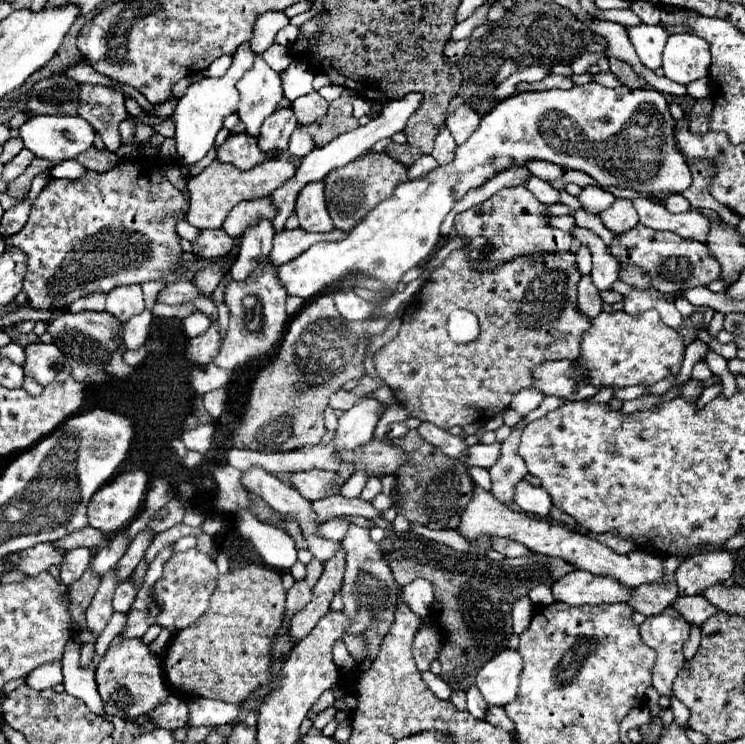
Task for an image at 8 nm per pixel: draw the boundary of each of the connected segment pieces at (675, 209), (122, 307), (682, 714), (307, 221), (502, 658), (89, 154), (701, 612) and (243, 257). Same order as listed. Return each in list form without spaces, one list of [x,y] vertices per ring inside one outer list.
[[[670,195],[666,199],[666,209],[672,211],[672,213],[684,213],[684,211],[688,211],[692,207],[690,207],[690,201],[686,197],[682,197],[682,195]]]
[[[140,285],[116,287],[106,295],[106,311],[116,315],[120,321],[128,321],[130,317],[144,311],[144,299]]]
[[[674,696],[671,697],[670,707],[673,711],[675,722],[682,726],[687,726],[690,717],[688,708]]]
[[[324,181],[308,183],[296,201],[296,215],[300,219],[300,227],[310,233],[330,233],[334,231],[332,219],[324,201]]]
[[[504,649],[482,667],[476,675],[476,687],[490,707],[504,707],[516,699],[520,669],[522,657],[512,649]]]
[[[90,147],[88,151],[84,151],[82,155],[76,157],[78,163],[82,163],[86,169],[96,169],[96,171],[106,171],[106,169],[112,169],[114,165],[118,165],[120,157],[114,153],[114,151],[108,151],[108,149],[102,149],[98,151],[96,147]]]
[[[678,595],[670,607],[680,611],[680,615],[684,615],[688,623],[696,623],[696,625],[702,625],[708,617],[718,613],[718,607],[708,603],[708,599],[704,599],[702,595],[686,595],[686,597]]]
[[[266,219],[244,231],[240,253],[230,269],[234,281],[244,281],[258,267],[258,263],[272,251],[272,239],[274,239],[274,227]]]

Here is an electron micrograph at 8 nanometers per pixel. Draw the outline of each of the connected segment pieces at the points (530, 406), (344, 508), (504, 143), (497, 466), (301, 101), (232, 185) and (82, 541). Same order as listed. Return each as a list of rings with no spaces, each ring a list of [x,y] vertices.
[[[528,387],[528,389],[522,389],[514,395],[508,409],[514,409],[520,417],[526,417],[530,411],[534,411],[542,403],[542,399],[544,399],[542,391],[536,391],[534,387]]]
[[[334,495],[330,499],[314,501],[314,511],[322,521],[328,521],[336,515],[360,515],[366,519],[376,519],[382,517],[382,511],[378,511],[372,503],[356,497],[356,499],[346,499],[342,495]]]
[[[586,83],[572,89],[514,93],[482,117],[470,139],[456,147],[454,161],[438,165],[426,177],[400,183],[394,195],[370,211],[348,237],[312,245],[300,257],[280,265],[278,279],[288,295],[310,299],[350,273],[368,275],[382,283],[370,315],[378,319],[380,307],[396,293],[404,273],[434,255],[444,217],[470,189],[482,187],[512,167],[542,159],[562,169],[584,171],[604,189],[618,187],[648,195],[682,193],[692,185],[692,177],[676,147],[674,131],[676,119],[670,115],[666,97],[654,89],[630,91]]]
[[[518,423],[516,431],[502,443],[500,459],[490,467],[492,495],[504,505],[514,503],[514,487],[528,473],[524,459],[520,459],[520,455],[518,455],[518,443],[520,443],[522,429],[524,429],[524,425]]]
[[[316,91],[304,95],[304,97],[298,97],[294,103],[292,103],[292,109],[298,117],[298,123],[302,125],[312,125],[316,121],[320,121],[326,111],[328,111],[328,101],[324,97],[320,97]]]
[[[276,157],[276,159],[264,161],[248,171],[240,171],[234,165],[220,163],[216,159],[212,165],[204,167],[202,173],[194,175],[188,181],[190,211],[188,211],[186,221],[194,227],[200,227],[200,229],[220,229],[226,215],[230,213],[230,209],[234,205],[238,205],[240,201],[256,199],[256,197],[268,197],[274,189],[282,187],[294,173],[296,173],[296,165],[286,157]]]
[[[84,527],[72,535],[66,535],[64,539],[56,541],[58,547],[64,547],[66,551],[76,549],[76,547],[88,547],[88,549],[96,549],[102,543],[108,541],[108,535],[104,531],[94,531],[94,527]]]

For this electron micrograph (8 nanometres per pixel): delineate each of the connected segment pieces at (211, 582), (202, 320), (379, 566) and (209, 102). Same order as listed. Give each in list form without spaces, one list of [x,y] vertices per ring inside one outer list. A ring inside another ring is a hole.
[[[198,549],[174,553],[164,565],[162,579],[154,585],[154,599],[160,603],[162,609],[156,623],[168,627],[174,633],[192,625],[200,615],[208,611],[208,599],[216,589],[216,577],[218,577],[218,567],[210,555]]]
[[[194,311],[194,313],[190,313],[188,317],[182,319],[182,329],[184,329],[186,337],[202,335],[202,331],[208,329],[208,317],[200,311]]]
[[[350,525],[348,533],[342,539],[342,547],[346,551],[346,573],[344,573],[344,585],[342,585],[342,599],[344,599],[344,613],[350,617],[352,625],[348,633],[366,633],[368,645],[366,645],[366,659],[374,659],[380,647],[382,637],[388,633],[390,623],[394,619],[396,609],[396,589],[400,587],[390,567],[386,565],[382,553],[378,551],[378,545],[372,543],[368,529]],[[364,575],[370,575],[372,581],[362,581]]]
[[[242,43],[240,51],[236,51],[232,67],[226,71],[222,77],[204,77],[196,83],[192,83],[186,91],[186,95],[178,101],[176,111],[172,113],[176,121],[176,147],[178,147],[178,159],[180,163],[196,163],[200,161],[212,147],[214,147],[214,137],[222,129],[222,121],[236,113],[240,95],[236,91],[236,81],[244,75],[244,71],[252,69],[252,63],[256,59],[256,53],[250,49],[250,43]]]

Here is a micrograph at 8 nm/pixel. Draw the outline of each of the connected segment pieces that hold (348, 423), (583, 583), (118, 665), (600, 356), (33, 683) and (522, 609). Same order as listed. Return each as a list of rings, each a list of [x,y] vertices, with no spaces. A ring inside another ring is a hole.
[[[360,397],[352,409],[348,409],[336,429],[336,445],[340,449],[354,449],[372,439],[376,423],[384,413],[384,403],[376,397]]]
[[[572,571],[558,579],[552,585],[554,601],[580,607],[580,605],[598,605],[598,603],[612,603],[622,601],[626,603],[630,597],[630,589],[622,587],[612,577],[596,577],[588,571]]]
[[[116,635],[110,643],[106,655],[96,667],[96,685],[104,701],[108,715],[118,715],[124,719],[146,715],[156,709],[164,699],[170,697],[170,689],[160,685],[160,655],[150,649],[150,643],[144,643],[142,637],[124,639]]]
[[[624,311],[600,313],[592,319],[592,327],[582,335],[582,353],[576,359],[586,369],[586,377],[594,385],[652,385],[662,377],[680,371],[684,359],[682,337],[664,325],[656,311],[646,311],[638,317],[626,315]]]
[[[52,661],[42,665],[40,669],[34,669],[28,677],[26,683],[32,689],[48,689],[54,687],[58,683],[62,683],[62,663],[60,661]]]
[[[522,597],[514,609],[512,609],[512,617],[514,617],[514,633],[520,635],[528,625],[530,625],[530,619],[534,615],[534,607],[530,603],[528,597]]]

